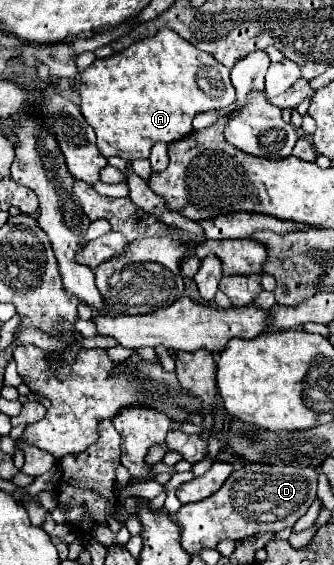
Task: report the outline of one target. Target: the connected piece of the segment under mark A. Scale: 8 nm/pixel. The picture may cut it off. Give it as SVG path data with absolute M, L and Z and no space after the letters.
M162 28L156 36L138 40L124 52L112 54L104 60L96 60L92 66L88 66L82 72L80 98L80 112L94 128L98 138L98 150L102 152L102 156L120 156L124 160L136 160L148 158L150 148L156 142L170 144L186 138L194 130L192 120L196 114L232 106L236 102L236 92L230 82L228 68L224 68L206 52L200 52L196 46L184 42L176 32Z

